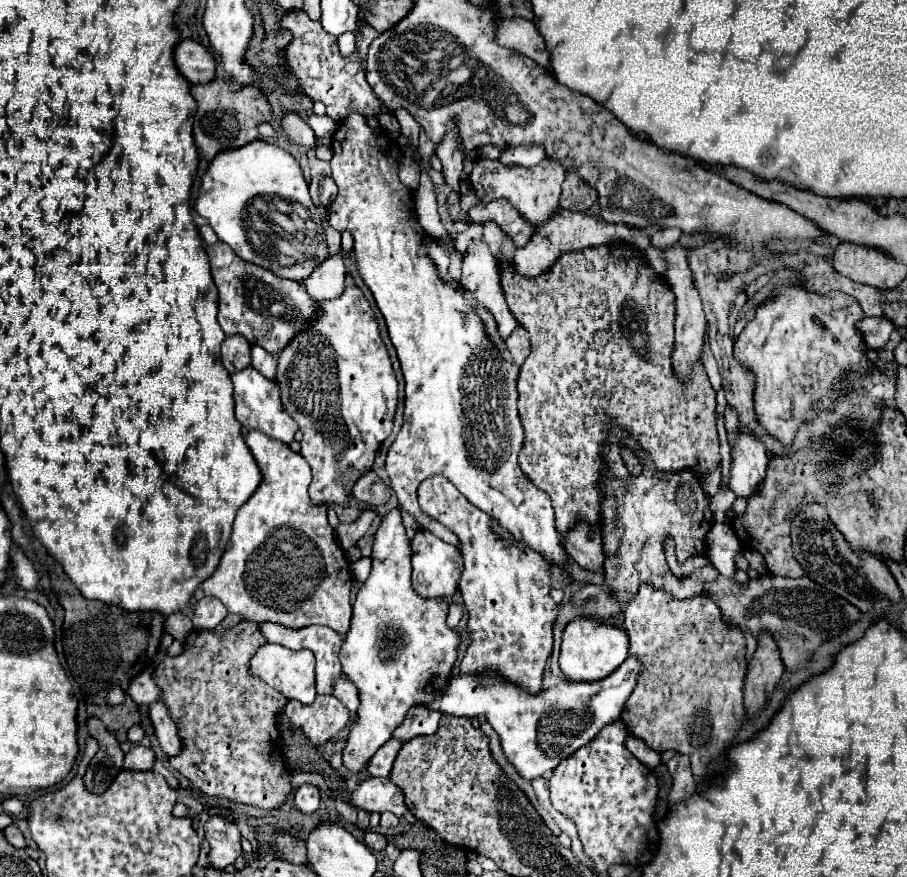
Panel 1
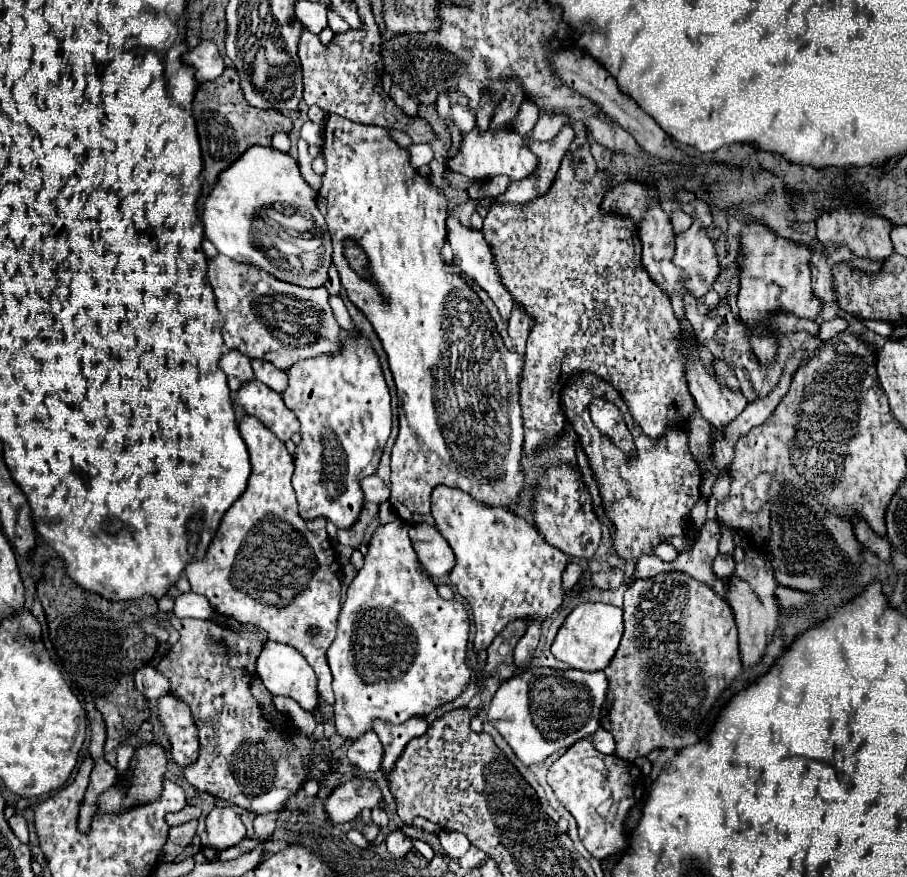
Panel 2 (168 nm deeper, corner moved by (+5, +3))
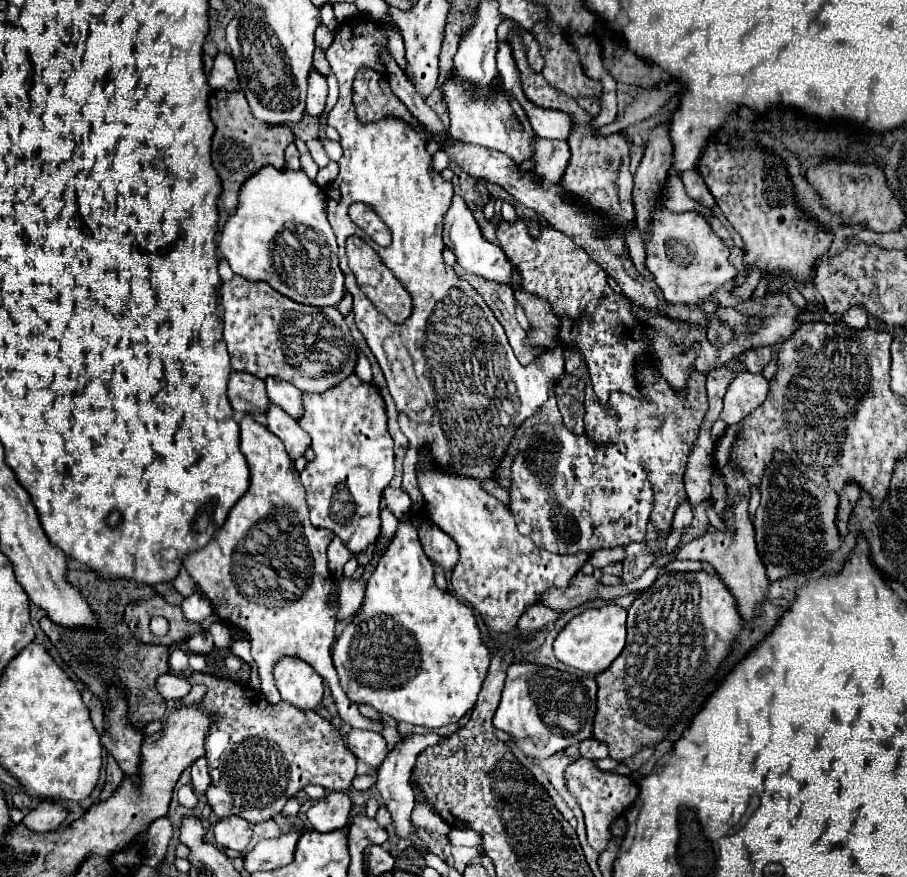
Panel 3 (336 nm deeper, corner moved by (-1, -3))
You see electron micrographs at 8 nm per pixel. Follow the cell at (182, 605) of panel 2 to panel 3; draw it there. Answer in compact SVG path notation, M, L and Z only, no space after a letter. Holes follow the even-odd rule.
M195 592L189 598L185 598L181 608L183 608L185 618L189 618L191 622L203 622L213 614L213 608L211 608L209 600L201 592Z

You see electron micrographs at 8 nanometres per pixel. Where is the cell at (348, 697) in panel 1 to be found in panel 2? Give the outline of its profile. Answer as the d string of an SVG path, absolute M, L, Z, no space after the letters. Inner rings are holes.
M245 416L239 422L241 438L247 444L247 452L251 458L251 476L247 490L241 494L241 498L225 512L219 530L215 538L211 540L207 554L203 560L189 562L185 568L185 576L189 578L191 590L195 594L207 596L209 604L225 616L235 618L239 624L251 624L267 632L267 640L275 640L281 644L289 644L297 648L305 660L311 664L319 678L319 694L327 704L335 704L335 696L331 690L331 672L327 664L327 648L331 640L335 638L337 630L337 616L341 610L341 582L339 572L333 568L339 568L335 550L327 538L325 532L325 520L303 520L297 512L297 498L295 490L291 486L293 476L293 458L287 452L285 444L281 440L275 440L267 428L255 416ZM317 628L323 632L323 638L311 638L311 630Z

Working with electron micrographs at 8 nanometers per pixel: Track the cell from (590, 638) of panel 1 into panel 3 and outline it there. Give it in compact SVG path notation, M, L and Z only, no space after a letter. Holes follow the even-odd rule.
M617 604L585 610L583 614L575 616L559 632L557 640L553 642L555 656L563 664L583 670L585 674L591 674L591 676L601 674L601 670L609 668L611 662L621 654L621 650L625 646L625 618L627 618L627 610Z

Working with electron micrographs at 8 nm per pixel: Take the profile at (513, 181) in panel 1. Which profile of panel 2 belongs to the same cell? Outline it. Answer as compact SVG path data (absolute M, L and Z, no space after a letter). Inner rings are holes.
M477 126L471 132L463 132L463 148L461 154L447 162L447 166L459 174L465 174L469 178L493 178L493 176L509 176L511 180L527 178L527 172L531 172L537 164L537 156L523 148L523 140L515 130L509 128L487 128L481 132Z

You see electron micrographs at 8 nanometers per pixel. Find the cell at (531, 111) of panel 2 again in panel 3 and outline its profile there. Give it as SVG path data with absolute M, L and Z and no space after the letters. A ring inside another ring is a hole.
M533 138L533 154L529 158L535 162L535 168L531 170L541 182L541 186L551 186L553 182L559 182L569 160L569 146L565 140L545 140L545 138Z

